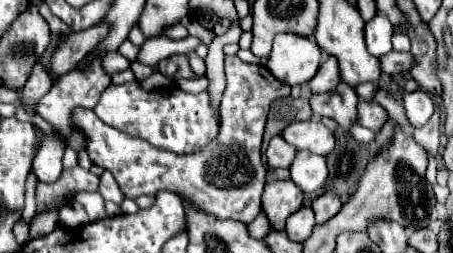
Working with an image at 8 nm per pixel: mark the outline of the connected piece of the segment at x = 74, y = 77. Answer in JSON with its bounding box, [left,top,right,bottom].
[37,57,111,137]

